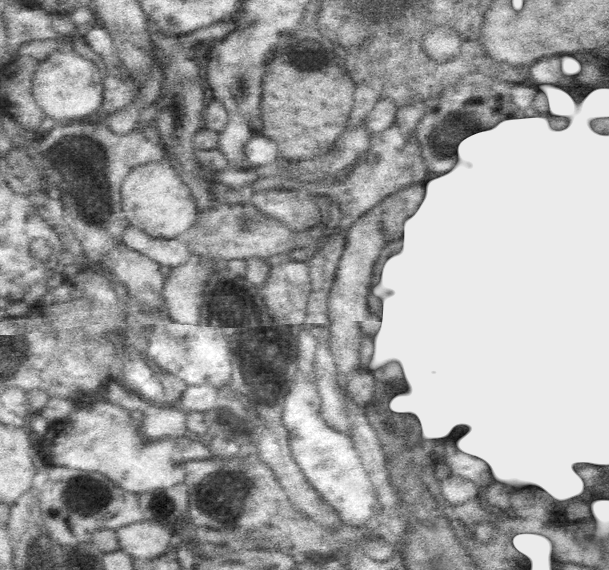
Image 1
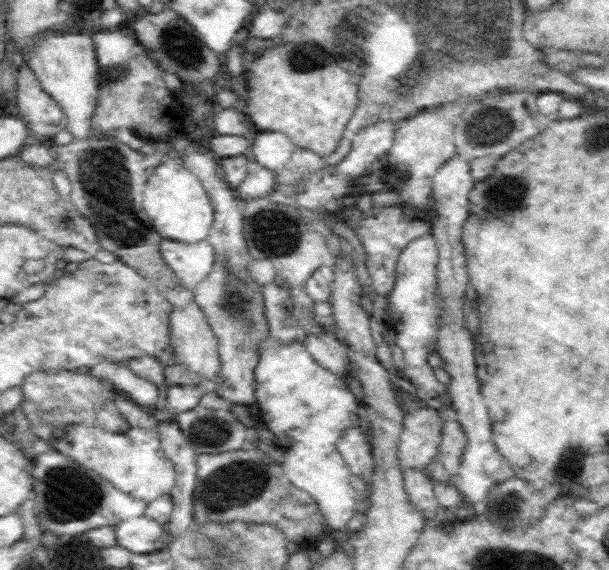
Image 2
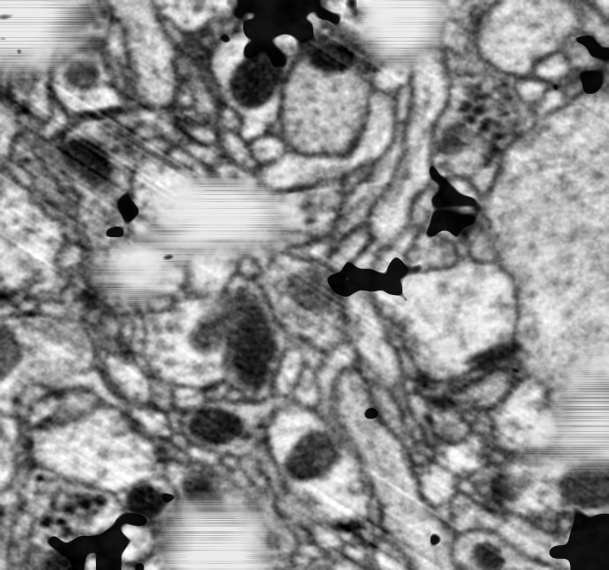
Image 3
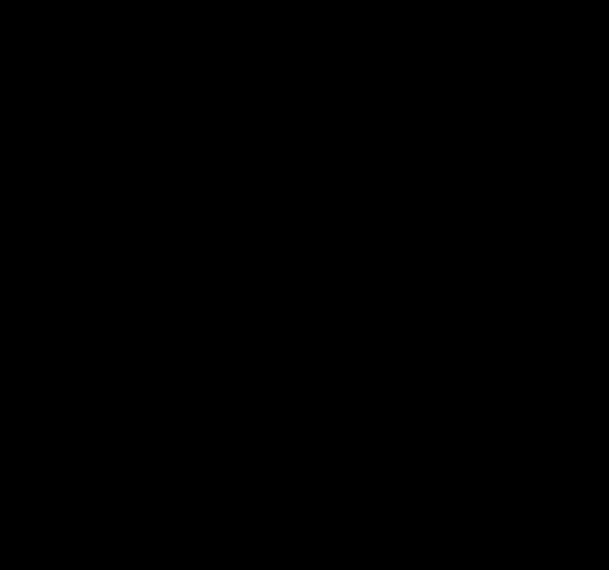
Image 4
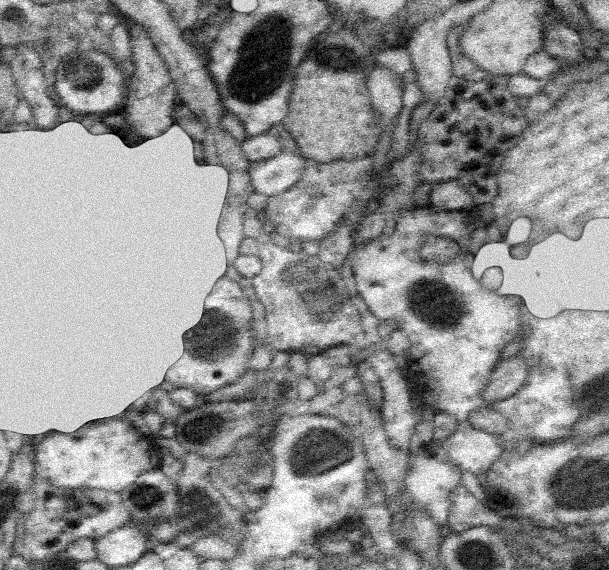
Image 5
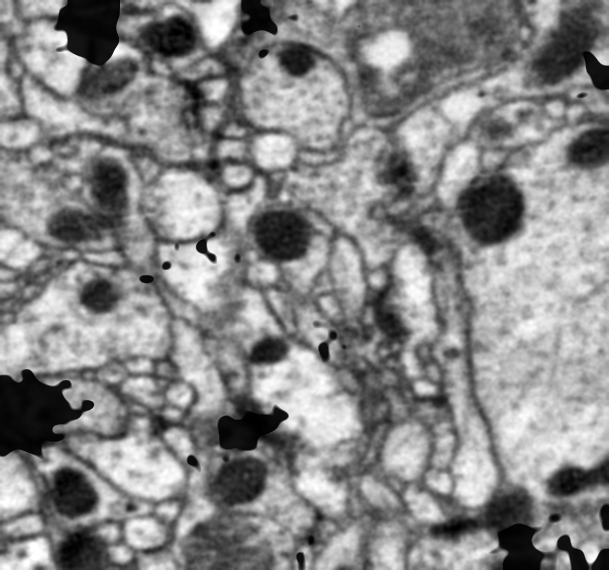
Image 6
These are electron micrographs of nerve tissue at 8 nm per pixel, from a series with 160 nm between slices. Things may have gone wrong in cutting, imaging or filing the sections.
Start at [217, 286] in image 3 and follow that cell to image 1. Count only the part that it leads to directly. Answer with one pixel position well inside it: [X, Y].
[183, 293]

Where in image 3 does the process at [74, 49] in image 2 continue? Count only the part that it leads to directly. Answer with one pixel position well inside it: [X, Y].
[83, 84]

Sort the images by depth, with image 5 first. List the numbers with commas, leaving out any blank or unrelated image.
5, 3, 1, 2, 6

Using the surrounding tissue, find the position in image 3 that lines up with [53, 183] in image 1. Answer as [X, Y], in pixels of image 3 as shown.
[67, 182]

